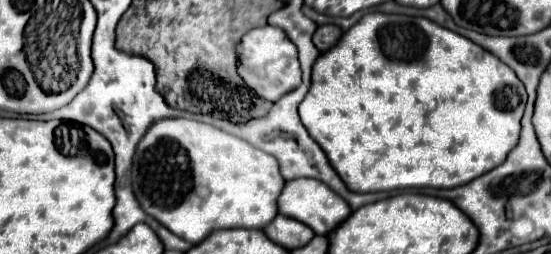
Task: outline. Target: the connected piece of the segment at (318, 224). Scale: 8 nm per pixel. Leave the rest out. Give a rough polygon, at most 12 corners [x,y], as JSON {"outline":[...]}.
{"outline":[[318,179],[288,181],[280,215],[330,235],[352,213]]}

